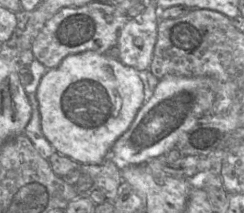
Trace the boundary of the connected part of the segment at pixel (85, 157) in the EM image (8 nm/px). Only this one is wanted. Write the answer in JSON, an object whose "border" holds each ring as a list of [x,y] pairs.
{"border":[[[85,51],[66,56],[61,63],[41,78],[36,98],[43,135],[58,153],[79,164],[100,164],[106,158],[114,160],[111,148],[131,126],[144,105],[144,86],[137,70],[119,59],[96,51]]]}

